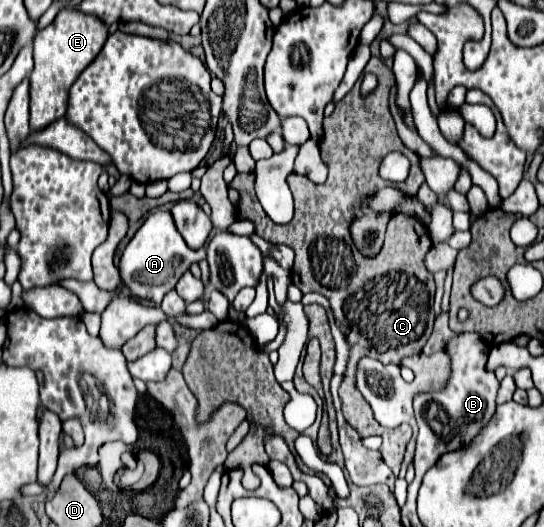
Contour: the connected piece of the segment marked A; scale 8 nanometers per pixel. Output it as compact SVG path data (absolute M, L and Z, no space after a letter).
M152 212L122 252L120 266L118 266L120 282L134 296L148 298L148 300L160 304L164 294L176 286L176 282L190 268L190 264L200 262L204 258L206 258L206 250L190 250L186 246L186 242L174 228L170 212Z

